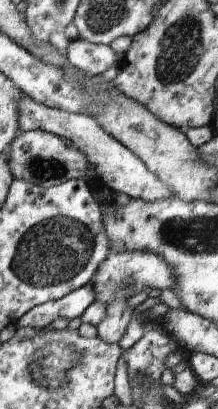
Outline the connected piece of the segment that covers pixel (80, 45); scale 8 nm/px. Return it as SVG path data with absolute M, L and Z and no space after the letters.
M80 38L69 41L67 62L87 74L100 75L114 59L110 45L97 45Z

